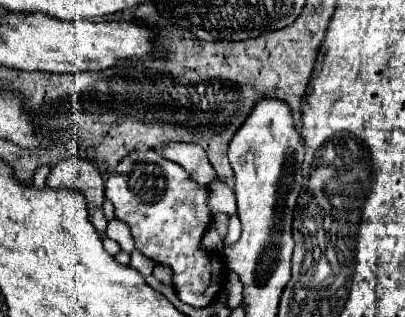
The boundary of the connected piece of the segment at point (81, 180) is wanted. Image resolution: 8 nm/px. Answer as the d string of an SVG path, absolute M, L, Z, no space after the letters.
M63 158L59 164L53 166L47 186L59 188L59 186L71 186L83 192L85 200L93 208L101 208L105 196L103 196L103 176L95 162L81 160L81 158Z

